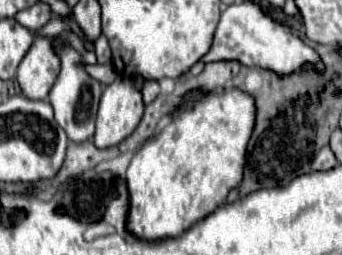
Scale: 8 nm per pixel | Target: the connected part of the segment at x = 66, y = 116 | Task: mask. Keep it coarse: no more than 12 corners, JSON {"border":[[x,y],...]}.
{"border":[[67,42],[49,92],[57,124],[79,144],[95,132],[101,84]]}

